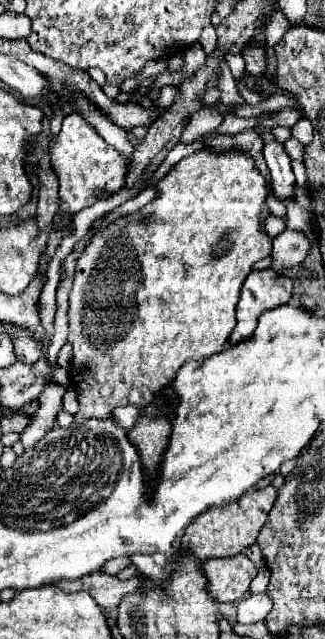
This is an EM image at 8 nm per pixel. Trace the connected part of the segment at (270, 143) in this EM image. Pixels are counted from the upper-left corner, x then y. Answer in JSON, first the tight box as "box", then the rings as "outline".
{"box":[262,130,296,202],"outline":[[[262,130],[262,142],[264,142],[264,158],[270,170],[272,178],[272,194],[276,200],[286,202],[294,200],[296,196],[296,178],[292,174],[292,160],[284,150],[284,144],[280,144],[272,130]]]}

